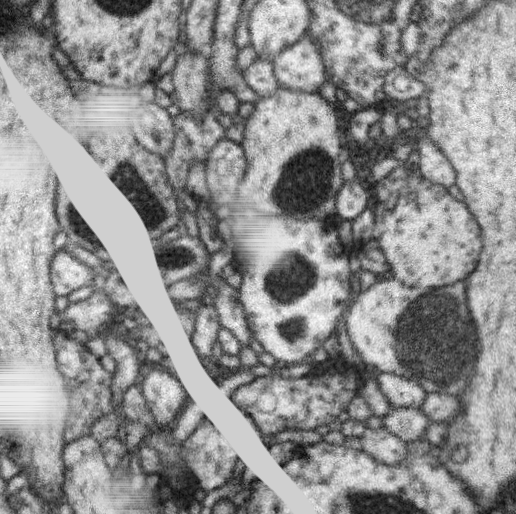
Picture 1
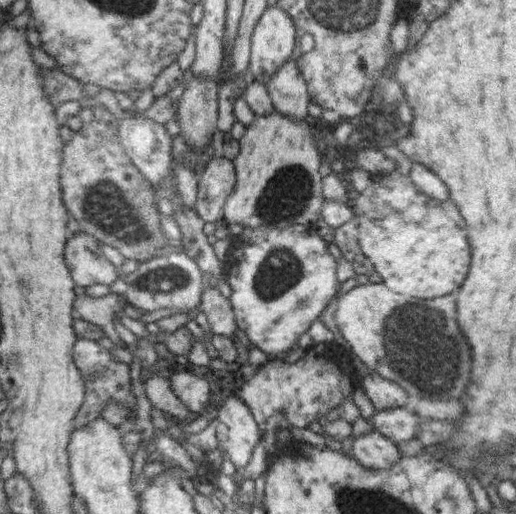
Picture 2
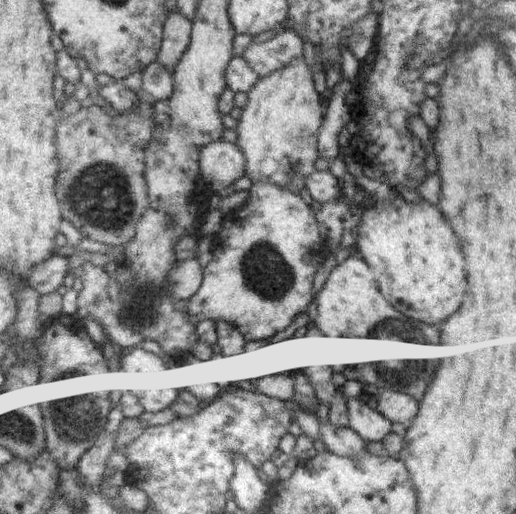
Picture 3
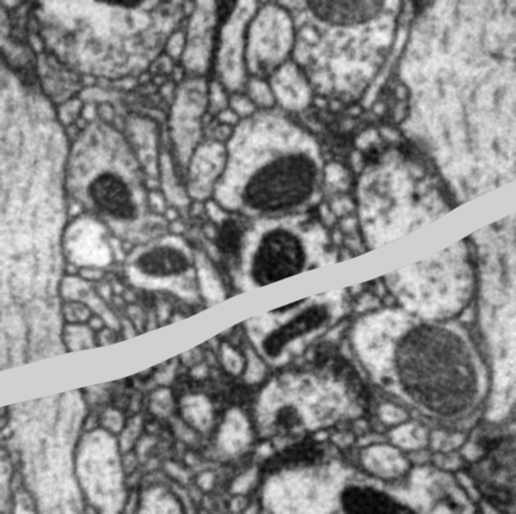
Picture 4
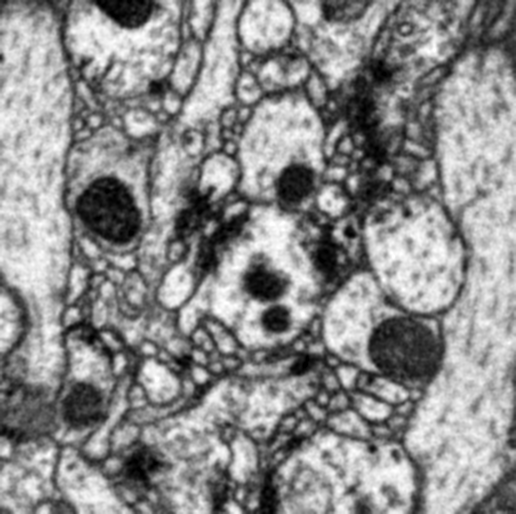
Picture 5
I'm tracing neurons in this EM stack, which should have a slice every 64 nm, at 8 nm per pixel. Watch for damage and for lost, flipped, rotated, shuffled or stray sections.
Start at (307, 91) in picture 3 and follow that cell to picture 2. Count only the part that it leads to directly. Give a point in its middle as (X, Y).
(277, 180)

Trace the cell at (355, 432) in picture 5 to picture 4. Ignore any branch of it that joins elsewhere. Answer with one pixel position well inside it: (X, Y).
(388, 462)

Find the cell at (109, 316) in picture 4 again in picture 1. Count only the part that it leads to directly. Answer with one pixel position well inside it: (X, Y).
(88, 315)

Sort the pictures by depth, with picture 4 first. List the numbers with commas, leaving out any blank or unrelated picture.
4, 2, 1, 5, 3

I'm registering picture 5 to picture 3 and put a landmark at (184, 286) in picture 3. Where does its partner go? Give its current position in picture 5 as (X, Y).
(181, 292)

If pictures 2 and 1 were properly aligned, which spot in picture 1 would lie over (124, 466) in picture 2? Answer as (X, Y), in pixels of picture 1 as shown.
(107, 480)

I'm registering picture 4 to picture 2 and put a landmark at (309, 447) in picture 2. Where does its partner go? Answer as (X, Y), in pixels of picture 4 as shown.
(311, 451)

